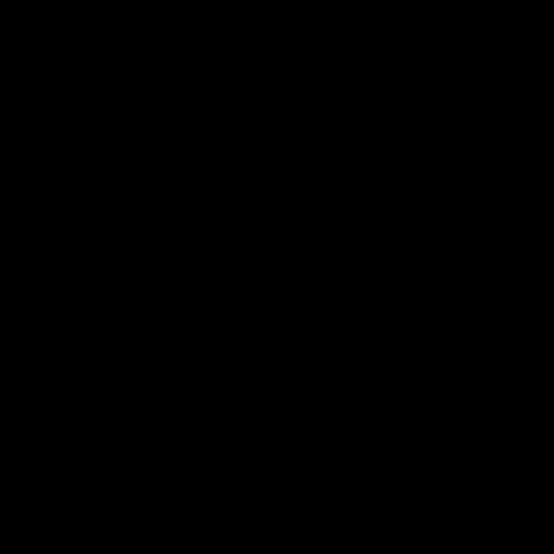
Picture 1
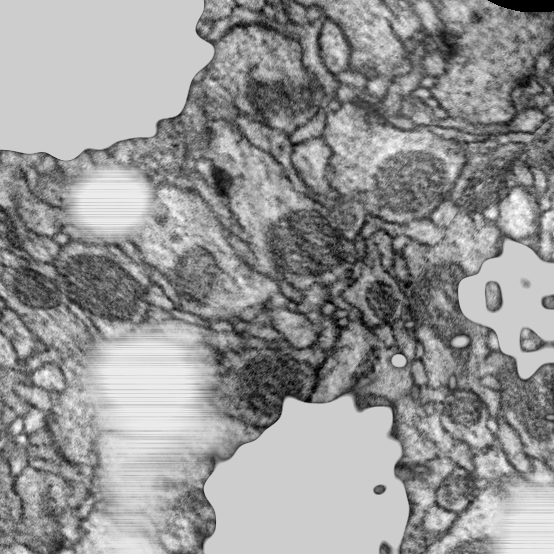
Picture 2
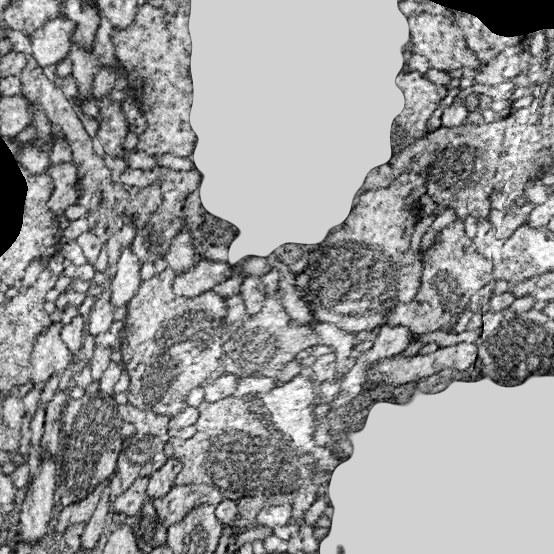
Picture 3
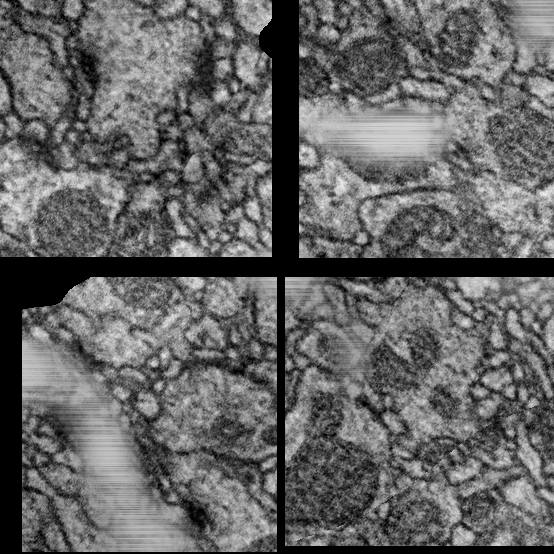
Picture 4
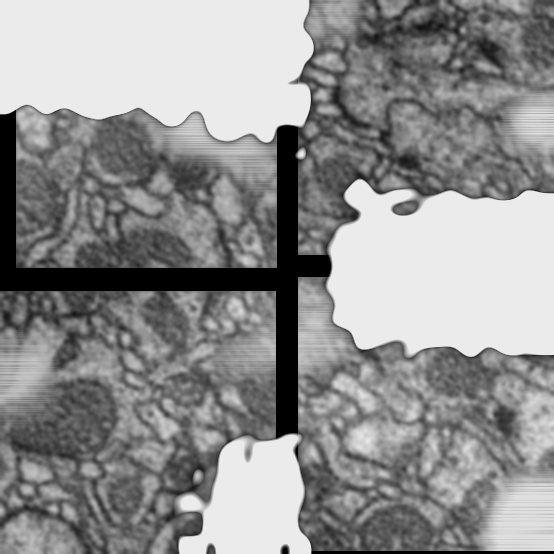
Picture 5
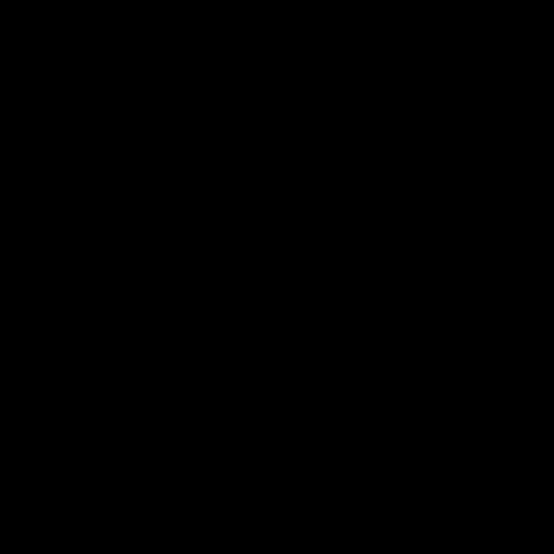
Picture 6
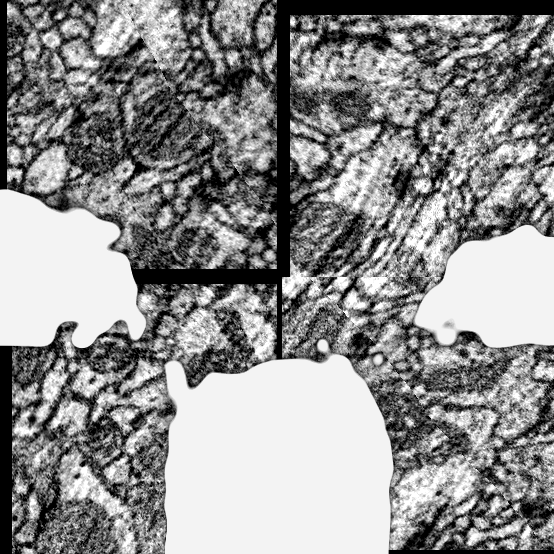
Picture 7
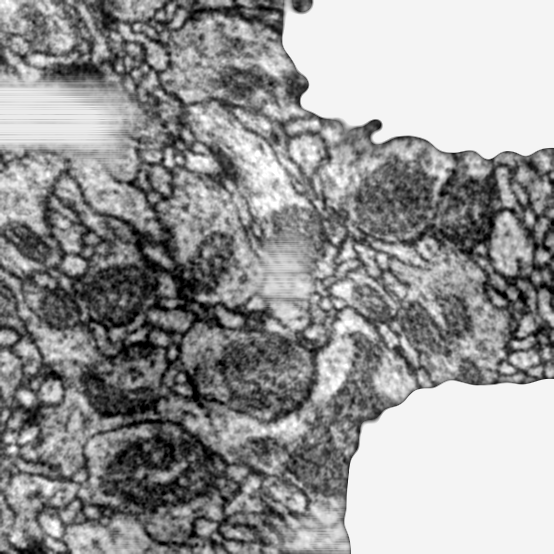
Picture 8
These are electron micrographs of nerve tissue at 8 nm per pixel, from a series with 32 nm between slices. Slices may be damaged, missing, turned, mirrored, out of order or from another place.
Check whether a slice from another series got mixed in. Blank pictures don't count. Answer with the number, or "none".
none

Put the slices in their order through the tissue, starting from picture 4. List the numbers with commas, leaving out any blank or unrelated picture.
4, 8, 7, 2, 5, 3

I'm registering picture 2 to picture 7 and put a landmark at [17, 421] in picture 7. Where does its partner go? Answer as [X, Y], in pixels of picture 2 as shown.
[546, 471]

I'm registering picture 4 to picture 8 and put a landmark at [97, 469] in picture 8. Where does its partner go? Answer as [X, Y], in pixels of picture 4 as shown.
[377, 233]

